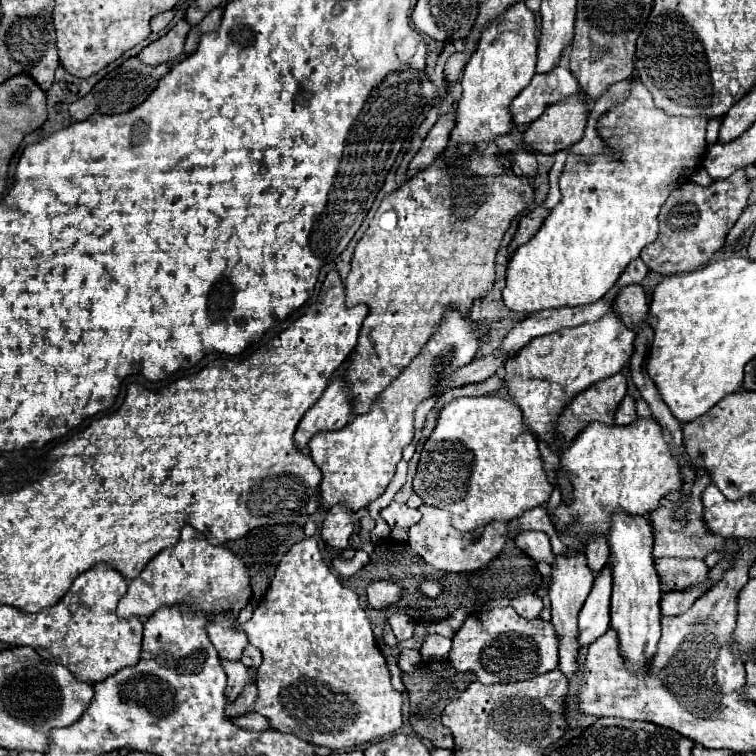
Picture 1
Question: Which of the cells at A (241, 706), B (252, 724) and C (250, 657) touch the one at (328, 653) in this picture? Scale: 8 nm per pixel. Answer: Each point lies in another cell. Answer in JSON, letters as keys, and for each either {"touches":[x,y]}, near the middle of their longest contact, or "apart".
{"A":{"touches":[257,696]},"B":{"touches":[266,717]},"C":{"touches":[260,653]}}

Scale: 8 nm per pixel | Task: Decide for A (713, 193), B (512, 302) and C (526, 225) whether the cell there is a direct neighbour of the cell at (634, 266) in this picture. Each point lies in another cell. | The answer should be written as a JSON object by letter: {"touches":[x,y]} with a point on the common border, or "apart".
{"A":{"touches":[644,262]},"B":{"touches":[619,276]},"C":"apart"}

